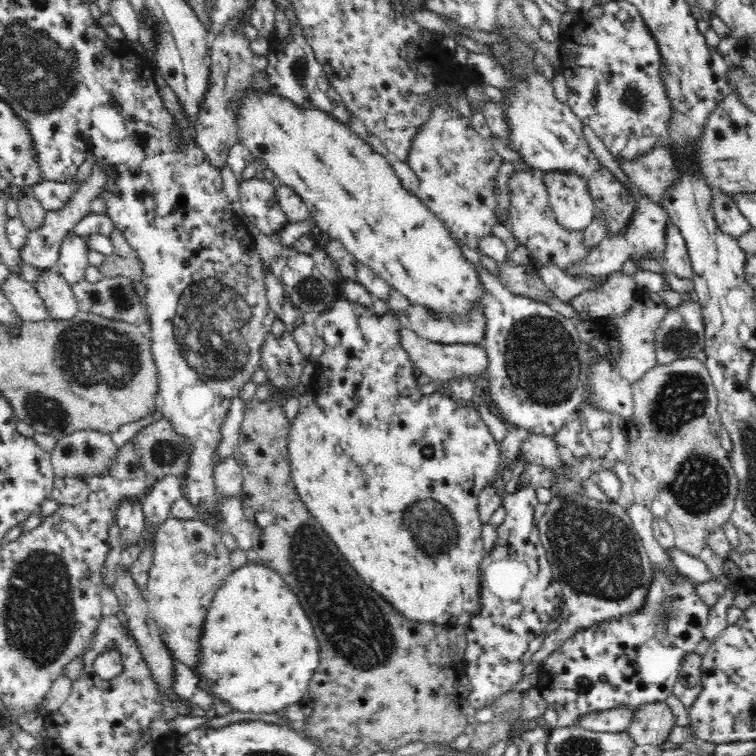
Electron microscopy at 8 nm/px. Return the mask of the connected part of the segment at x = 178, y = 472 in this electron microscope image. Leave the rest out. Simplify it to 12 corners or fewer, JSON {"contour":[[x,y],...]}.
{"contour":[[164,416],[135,434],[148,474],[182,477],[194,443]]}

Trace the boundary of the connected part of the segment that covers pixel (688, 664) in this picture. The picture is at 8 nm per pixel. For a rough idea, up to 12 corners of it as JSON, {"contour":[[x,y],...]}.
{"contour":[[688,655],[673,694],[688,709],[702,692],[702,657]]}

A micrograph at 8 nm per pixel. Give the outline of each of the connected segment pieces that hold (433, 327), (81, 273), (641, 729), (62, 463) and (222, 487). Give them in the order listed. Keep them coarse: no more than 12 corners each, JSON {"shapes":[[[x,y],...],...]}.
{"shapes":[[[426,308],[408,310],[411,330],[441,344],[482,344],[487,319],[476,308],[472,320],[453,324]],[[84,236],[80,248],[64,248],[56,270],[71,285],[85,279],[90,248]],[[662,701],[638,707],[627,731],[637,745],[662,744],[676,724]],[[84,428],[57,440],[57,476],[90,476],[116,454],[112,432]],[[237,458],[213,468],[214,488],[224,497],[241,498],[244,486]]]}

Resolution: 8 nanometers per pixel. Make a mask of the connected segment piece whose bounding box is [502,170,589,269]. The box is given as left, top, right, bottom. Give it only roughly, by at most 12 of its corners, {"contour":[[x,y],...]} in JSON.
{"contour":[[543,171],[505,172],[502,222],[532,264],[588,254],[583,231],[562,231]]}

